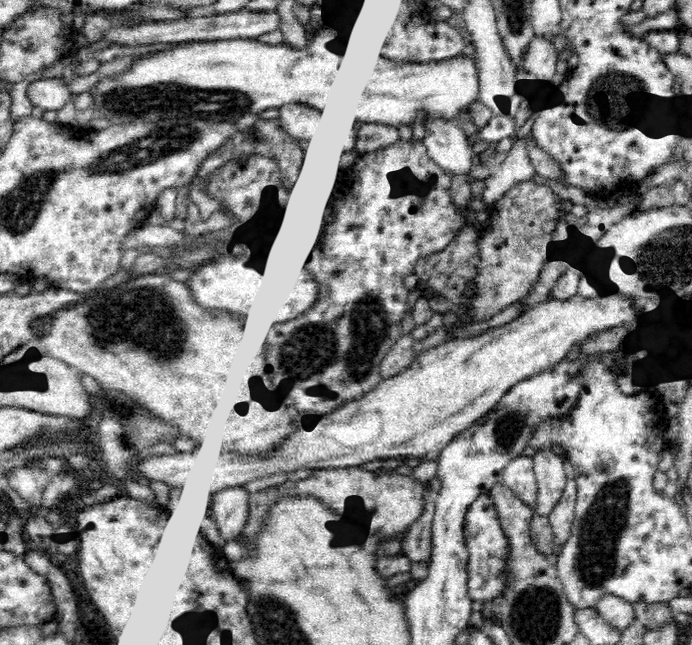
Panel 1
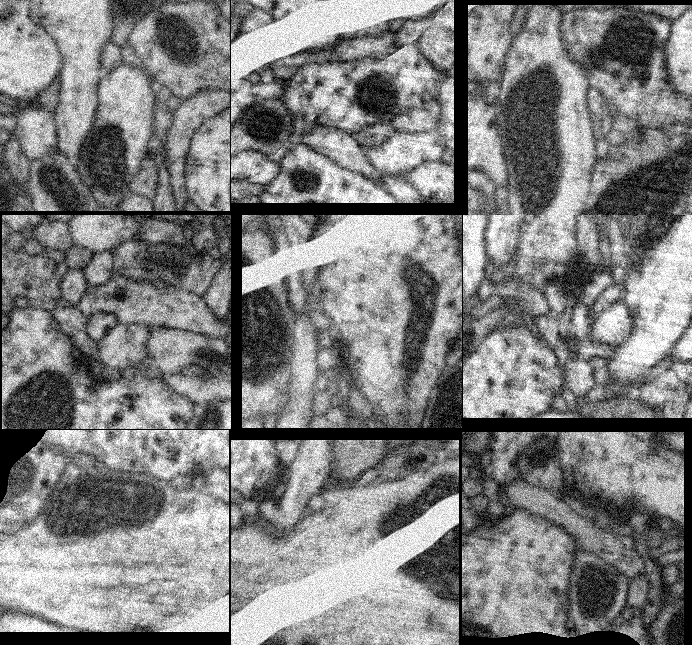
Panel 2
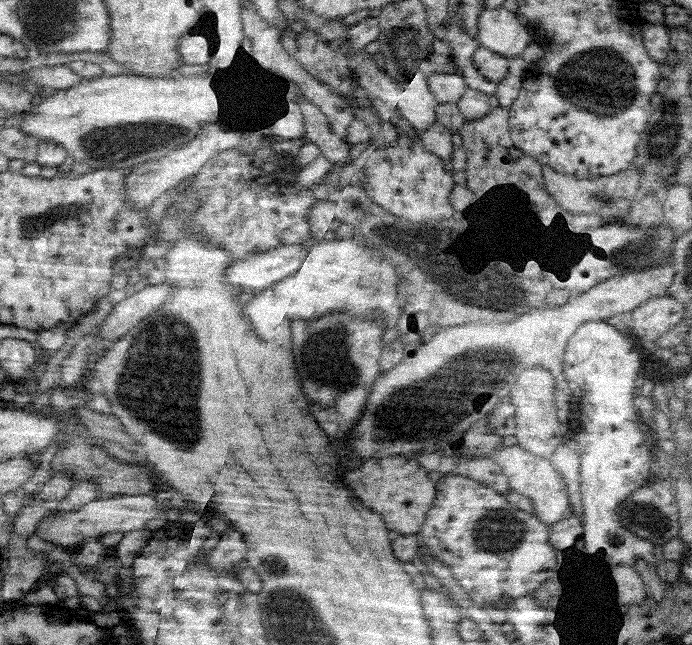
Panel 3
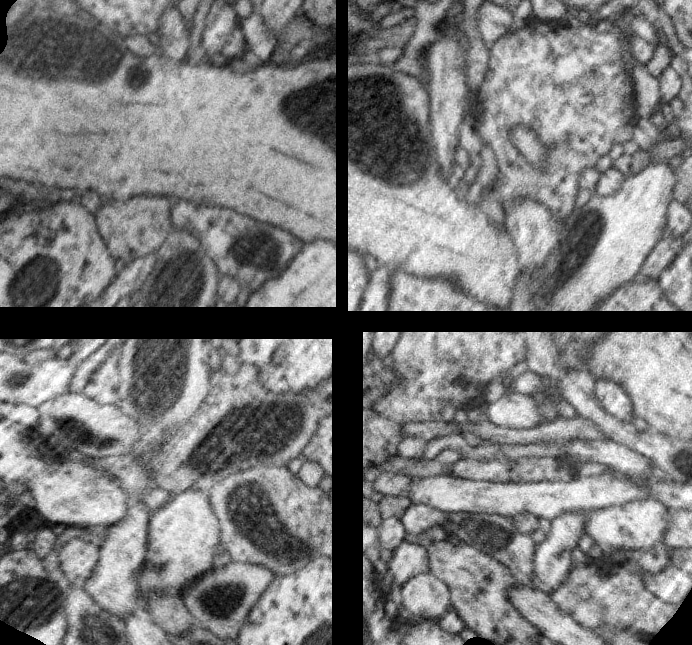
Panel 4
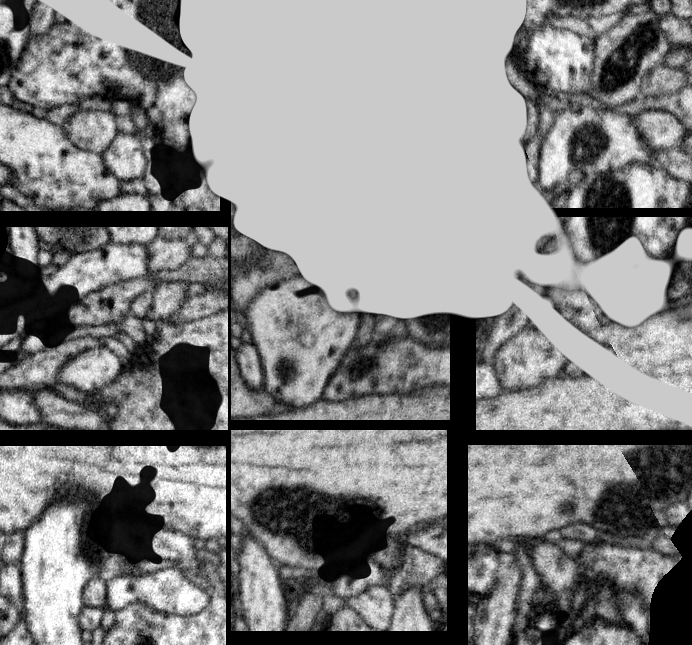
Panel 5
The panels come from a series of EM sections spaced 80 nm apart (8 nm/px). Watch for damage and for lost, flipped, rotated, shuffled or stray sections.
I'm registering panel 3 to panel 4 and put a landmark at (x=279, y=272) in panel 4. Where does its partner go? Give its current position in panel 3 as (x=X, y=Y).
(x=339, y=322)

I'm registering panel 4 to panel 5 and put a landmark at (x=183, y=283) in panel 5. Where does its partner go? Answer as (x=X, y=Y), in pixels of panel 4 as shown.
(x=403, y=458)

